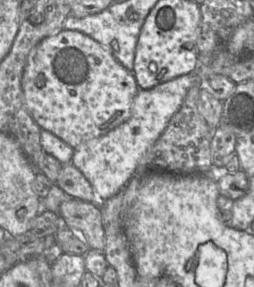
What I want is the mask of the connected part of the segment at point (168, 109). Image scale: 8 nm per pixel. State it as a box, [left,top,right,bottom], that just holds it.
[72,73,202,201]

